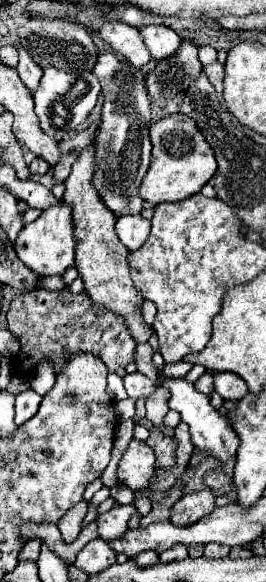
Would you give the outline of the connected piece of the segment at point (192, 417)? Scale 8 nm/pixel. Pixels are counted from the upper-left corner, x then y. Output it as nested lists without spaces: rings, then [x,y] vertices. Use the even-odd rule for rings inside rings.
[[[160,371],[160,387],[168,389],[170,391],[170,399],[168,399],[168,407],[178,411],[182,421],[186,425],[190,425],[190,431],[192,431],[192,441],[198,449],[206,451],[210,457],[216,457],[220,459],[220,463],[226,463],[230,461],[234,455],[236,455],[236,449],[240,445],[240,439],[238,435],[234,433],[234,429],[228,425],[226,417],[222,417],[212,405],[210,405],[210,397],[202,395],[200,391],[194,389],[194,385],[186,379],[170,379],[170,377],[164,377],[162,371]]]

